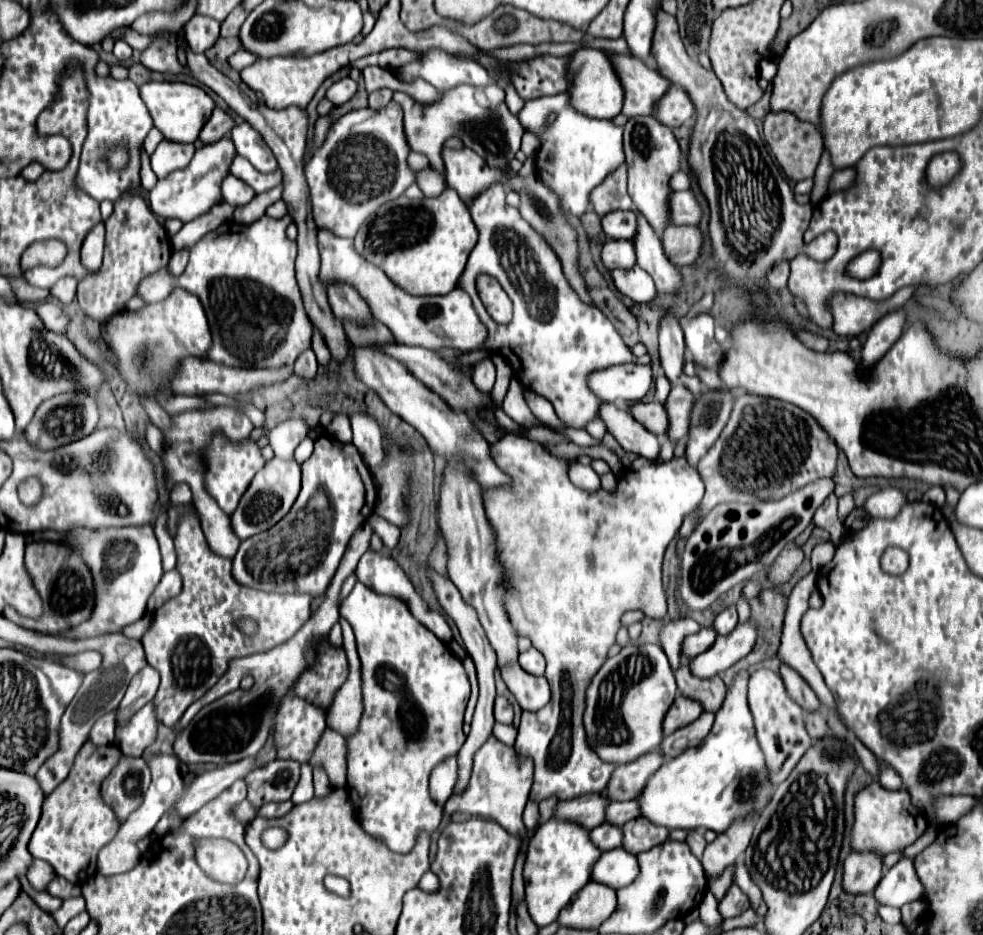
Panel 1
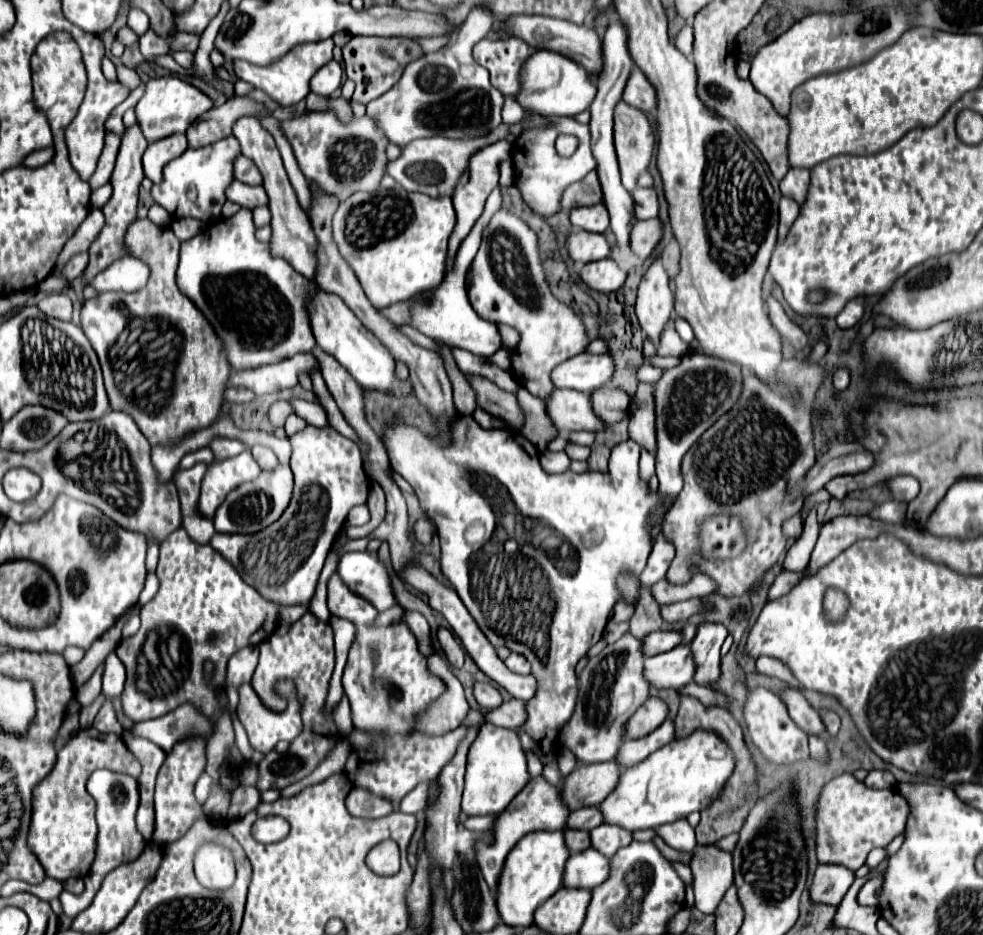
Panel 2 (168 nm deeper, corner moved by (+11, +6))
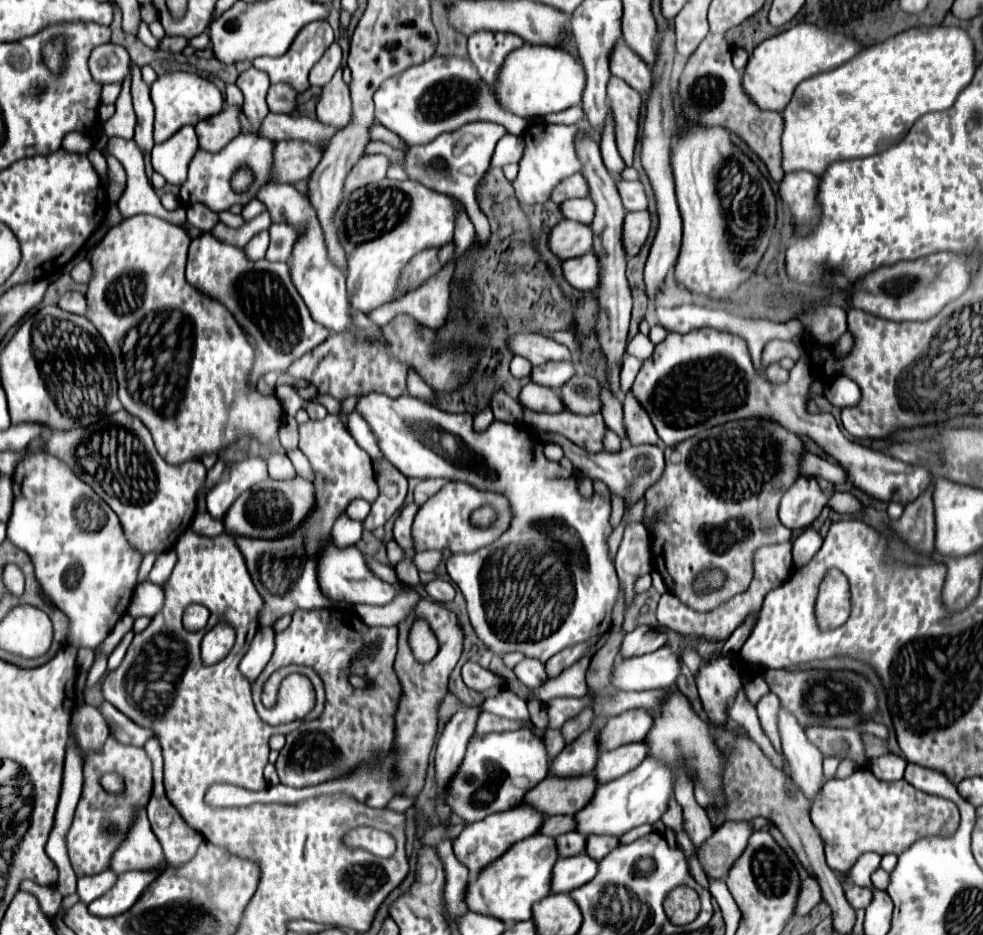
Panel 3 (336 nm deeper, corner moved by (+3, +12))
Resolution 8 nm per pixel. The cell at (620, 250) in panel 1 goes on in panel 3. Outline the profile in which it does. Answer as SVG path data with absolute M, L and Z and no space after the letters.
M562 220L548 234L548 248L560 258L576 258L592 250L592 228L580 222Z

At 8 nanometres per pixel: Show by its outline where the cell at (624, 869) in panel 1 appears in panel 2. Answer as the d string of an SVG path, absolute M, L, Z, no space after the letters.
M588 848L580 854L572 854L568 858L564 870L564 886L572 888L596 888L610 874L610 858L600 854L596 848Z

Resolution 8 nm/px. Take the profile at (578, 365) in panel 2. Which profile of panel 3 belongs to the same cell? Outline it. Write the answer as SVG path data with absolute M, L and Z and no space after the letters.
M548 362L544 366L534 366L530 372L532 382L544 384L548 388L560 388L576 372L578 362Z

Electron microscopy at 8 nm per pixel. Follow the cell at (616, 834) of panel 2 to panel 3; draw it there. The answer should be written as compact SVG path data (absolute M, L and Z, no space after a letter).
M588 836L584 852L594 860L602 860L614 846L618 846L618 838L614 836Z

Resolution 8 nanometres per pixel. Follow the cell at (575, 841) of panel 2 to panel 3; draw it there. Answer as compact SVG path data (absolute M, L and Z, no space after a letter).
M568 832L568 834L556 838L556 850L560 850L560 858L576 856L576 854L584 852L584 848L586 848L586 838L578 832Z

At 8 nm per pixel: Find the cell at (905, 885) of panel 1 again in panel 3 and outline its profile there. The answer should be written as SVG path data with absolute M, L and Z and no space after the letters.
M846 884L844 886L846 890L846 900L848 904L854 908L854 910L860 910L860 908L866 908L872 900L872 892L866 890L866 888L860 888L860 886L852 886L852 884Z

